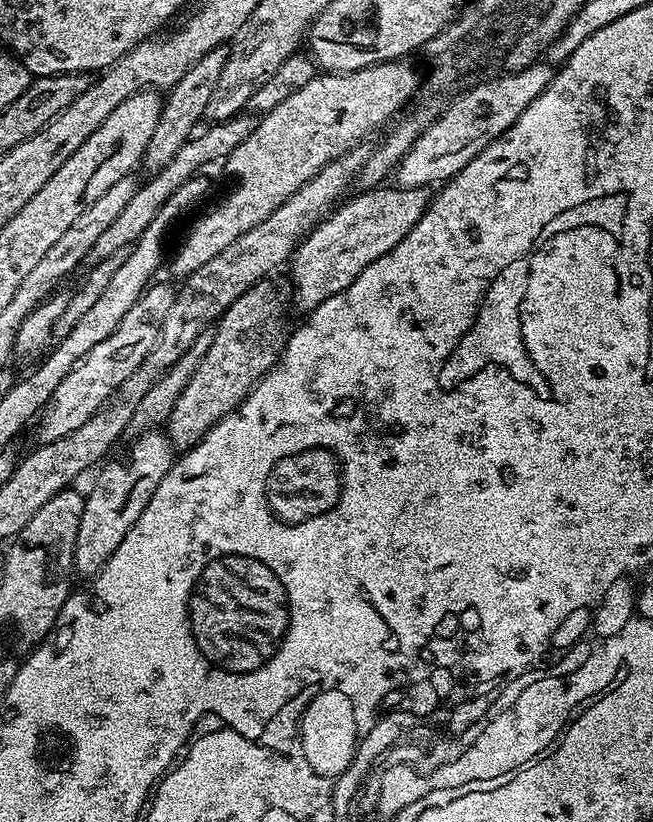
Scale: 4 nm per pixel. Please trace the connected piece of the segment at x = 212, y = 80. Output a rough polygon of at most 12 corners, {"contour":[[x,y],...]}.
{"contour":[[227,47],[202,54],[167,93],[144,151],[162,170],[201,127]]}

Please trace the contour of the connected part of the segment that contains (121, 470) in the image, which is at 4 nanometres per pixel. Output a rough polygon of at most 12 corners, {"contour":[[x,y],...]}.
{"contour":[[163,431],[144,432],[87,489],[72,551],[100,573],[173,466]]}

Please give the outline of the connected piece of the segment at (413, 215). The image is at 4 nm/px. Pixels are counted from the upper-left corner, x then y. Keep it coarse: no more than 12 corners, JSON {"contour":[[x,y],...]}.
{"contour":[[428,188],[357,191],[290,261],[311,312],[394,250],[428,210]]}

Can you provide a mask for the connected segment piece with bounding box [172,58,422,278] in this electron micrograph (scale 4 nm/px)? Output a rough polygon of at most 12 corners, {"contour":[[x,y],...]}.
{"contour":[[408,58],[317,74],[223,161],[186,278],[422,88]]}

